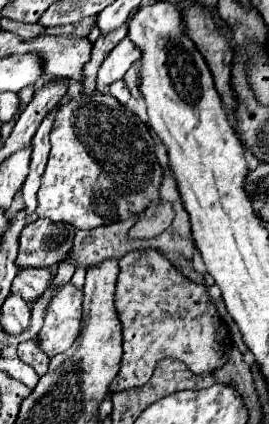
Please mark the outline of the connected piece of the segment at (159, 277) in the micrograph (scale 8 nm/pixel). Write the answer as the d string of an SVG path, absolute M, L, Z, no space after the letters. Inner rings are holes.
M157 250L129 252L119 260L115 308L123 326L123 355L111 392L143 386L163 358L177 358L195 374L211 372L223 364L221 348L227 326L209 300L207 288L187 280Z

